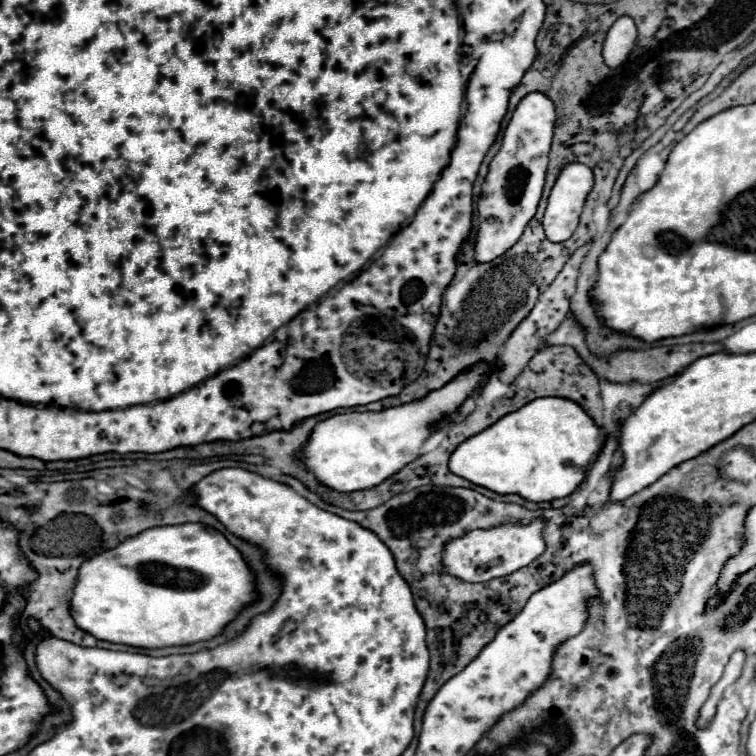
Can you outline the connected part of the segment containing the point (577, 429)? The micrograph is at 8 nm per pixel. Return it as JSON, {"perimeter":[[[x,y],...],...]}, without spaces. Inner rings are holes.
{"perimeter":[[[539,398],[519,408],[519,412],[511,412],[511,416],[503,416],[503,420],[479,432],[479,436],[471,436],[471,440],[459,444],[449,458],[449,468],[457,476],[497,494],[519,494],[529,502],[551,502],[569,496],[583,482],[585,470],[595,460],[599,448],[601,430],[579,404],[559,398]]]}

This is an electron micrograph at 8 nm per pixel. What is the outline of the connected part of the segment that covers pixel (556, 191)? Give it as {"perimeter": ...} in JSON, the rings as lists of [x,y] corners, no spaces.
{"perimeter":[[[575,162],[561,170],[543,216],[545,236],[551,242],[565,242],[573,236],[593,182],[593,170],[585,164]]]}

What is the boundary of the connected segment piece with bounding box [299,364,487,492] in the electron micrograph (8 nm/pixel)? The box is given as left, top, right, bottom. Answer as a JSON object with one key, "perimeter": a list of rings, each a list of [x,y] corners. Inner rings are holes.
{"perimeter":[[[475,364],[467,376],[451,380],[447,388],[439,388],[439,392],[429,392],[423,398],[401,406],[385,408],[381,412],[335,414],[315,426],[311,440],[299,456],[305,458],[307,470],[311,470],[321,484],[337,492],[375,488],[421,456],[423,444],[433,434],[431,424],[435,424],[435,420],[443,420],[443,416],[451,416],[451,412],[455,412],[455,408],[459,408],[459,404],[463,404],[475,388],[479,388],[483,368],[487,368],[487,364]]]}

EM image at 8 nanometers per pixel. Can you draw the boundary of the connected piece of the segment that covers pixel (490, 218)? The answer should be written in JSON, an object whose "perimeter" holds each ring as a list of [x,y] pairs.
{"perimeter":[[[543,92],[527,94],[513,112],[509,126],[505,128],[501,150],[489,164],[489,174],[483,184],[483,194],[477,204],[479,232],[475,244],[475,260],[491,262],[493,258],[507,252],[523,234],[527,222],[535,216],[541,200],[547,154],[555,132],[555,104]]]}

